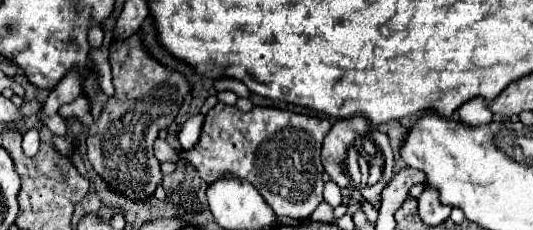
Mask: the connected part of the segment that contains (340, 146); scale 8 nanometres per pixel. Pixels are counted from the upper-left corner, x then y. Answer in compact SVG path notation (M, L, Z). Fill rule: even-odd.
M362 116L344 118L344 120L338 120L338 122L332 126L332 130L330 130L330 132L326 134L326 138L324 138L324 146L322 146L322 166L324 166L324 170L330 174L332 182L336 182L340 188L346 188L346 186L356 188L356 186L352 186L352 180L350 180L350 176L346 174L344 162L346 162L346 152L348 152L348 148L350 148L358 138L370 138L370 140L372 140L380 150L382 150L382 156L384 156L384 172L382 172L382 178L378 180L378 184L376 184L376 186L358 188L358 192L360 192L360 194L362 194L370 204L380 206L380 192L382 192L382 188L384 188L384 186L392 180L392 176L394 176L394 172L392 172L392 168L394 168L394 152L392 152L392 148L390 148L388 136L386 136L384 132L372 128L370 122L368 122L366 118L362 118Z

